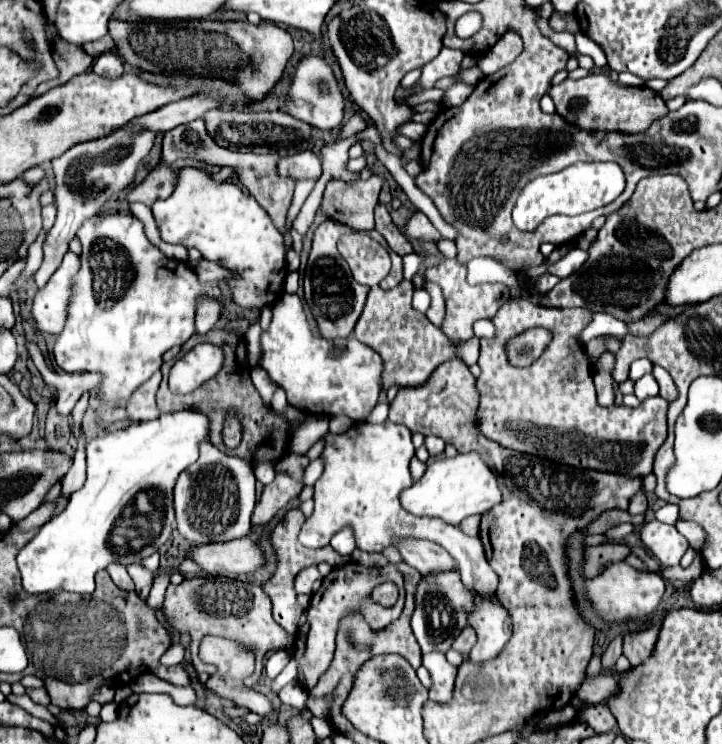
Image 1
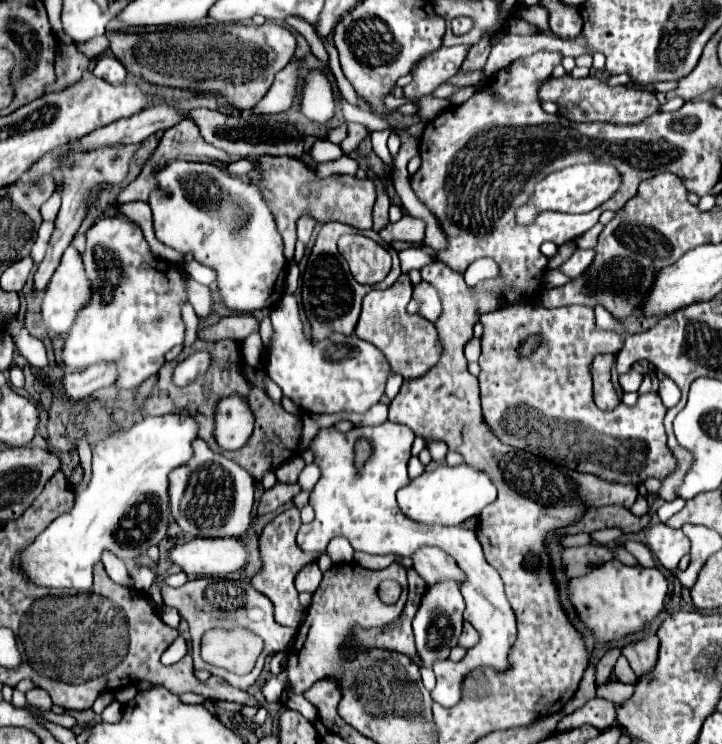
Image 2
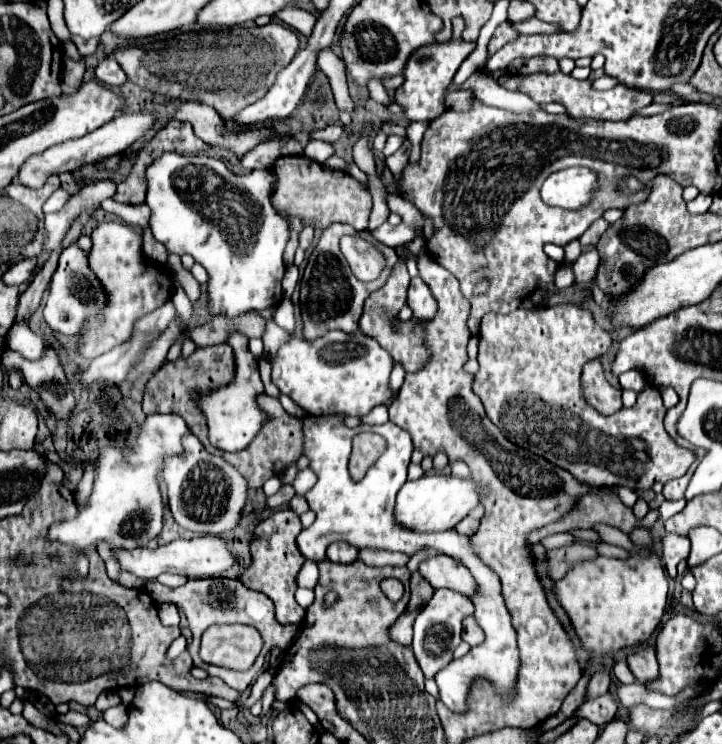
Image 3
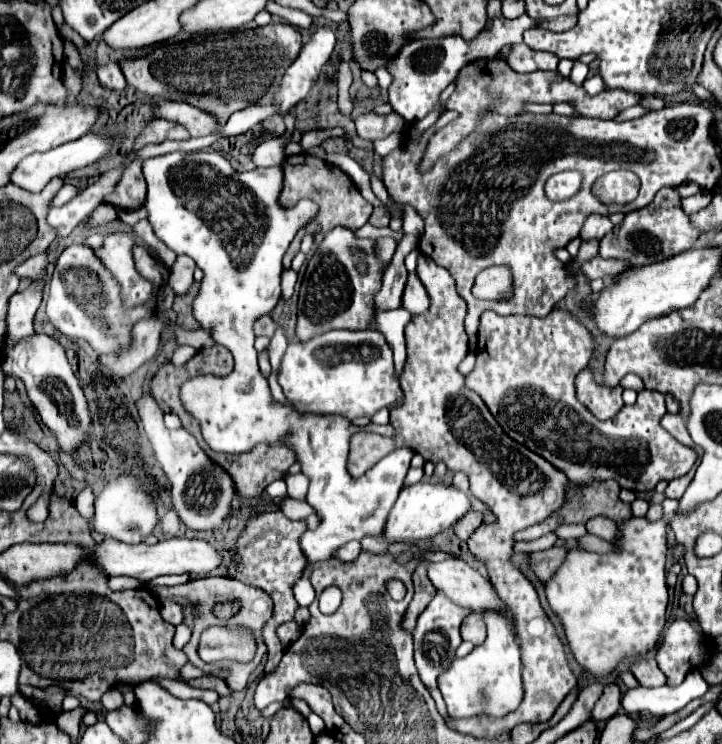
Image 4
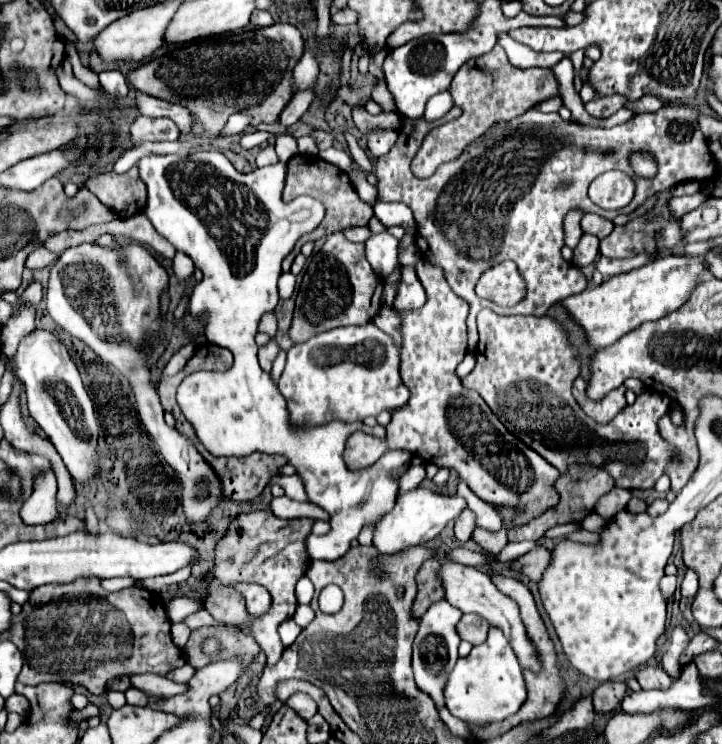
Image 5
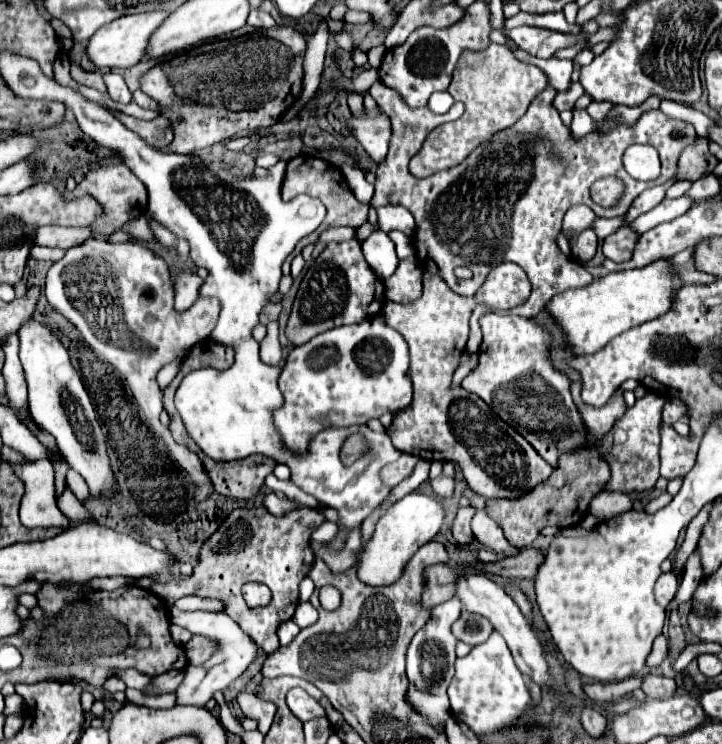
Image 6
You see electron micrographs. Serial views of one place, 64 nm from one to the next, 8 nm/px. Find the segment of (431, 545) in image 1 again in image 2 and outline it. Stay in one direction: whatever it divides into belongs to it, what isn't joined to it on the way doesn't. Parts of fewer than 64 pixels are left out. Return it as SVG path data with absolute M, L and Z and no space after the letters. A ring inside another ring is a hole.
M436 546L418 548L412 554L412 564L414 564L414 570L428 584L440 582L444 578L450 578L450 580L456 580L456 582L462 582L464 580L464 574L458 568L456 560L452 556L448 556L444 550L436 548Z

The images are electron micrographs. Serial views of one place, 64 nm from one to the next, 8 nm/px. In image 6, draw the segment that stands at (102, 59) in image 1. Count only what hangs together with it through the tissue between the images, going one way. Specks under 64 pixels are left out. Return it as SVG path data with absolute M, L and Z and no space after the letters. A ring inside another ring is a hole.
M108 72L102 78L104 78L104 84L106 84L108 94L110 94L112 100L124 102L124 104L128 104L132 100L132 94L130 94L130 90L128 90L128 86L126 86L126 82L124 82L124 78L120 74Z

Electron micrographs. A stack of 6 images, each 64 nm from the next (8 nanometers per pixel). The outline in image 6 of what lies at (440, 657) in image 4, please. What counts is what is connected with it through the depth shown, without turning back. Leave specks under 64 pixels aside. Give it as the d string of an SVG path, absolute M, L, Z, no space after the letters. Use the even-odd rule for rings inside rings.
M452 598L444 604L438 604L430 610L430 618L426 626L412 638L408 648L408 660L406 660L406 672L410 678L410 692L408 702L428 720L432 720L434 726L444 724L450 718L450 704L446 696L446 688L454 676L454 660L456 660L456 636L452 636L452 624L460 616L460 602L458 598Z

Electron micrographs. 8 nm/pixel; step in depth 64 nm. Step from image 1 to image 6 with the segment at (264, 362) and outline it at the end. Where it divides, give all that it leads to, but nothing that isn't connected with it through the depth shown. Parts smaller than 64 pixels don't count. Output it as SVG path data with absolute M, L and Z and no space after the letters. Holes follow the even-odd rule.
M376 316L376 318L368 318L368 320L360 322L360 324L350 324L350 326L332 328L332 330L328 330L328 332L324 332L324 334L314 336L310 342L306 342L306 344L302 344L302 346L294 346L292 352L288 354L286 366L284 366L284 370L282 370L282 374L280 374L280 380L278 380L280 390L282 390L282 394L284 394L284 406L276 412L274 422L276 422L276 426L278 426L278 430L280 430L282 438L284 438L284 442L286 442L286 446L288 446L292 452L306 452L308 440L310 440L316 432L320 432L320 430L324 430L324 428L330 428L330 426L364 424L366 420L370 420L370 418L380 418L380 416L386 414L386 412L396 414L396 412L400 412L400 410L404 410L404 408L412 402L412 384L410 384L406 372L408 372L408 346L406 346L406 342L404 342L404 338L402 338L396 330L392 330L388 324L384 324L378 316Z

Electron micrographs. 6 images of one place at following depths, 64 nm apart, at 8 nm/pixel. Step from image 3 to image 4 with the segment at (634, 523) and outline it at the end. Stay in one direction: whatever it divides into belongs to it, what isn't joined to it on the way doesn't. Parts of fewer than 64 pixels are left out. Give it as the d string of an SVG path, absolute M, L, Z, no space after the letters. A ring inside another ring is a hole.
M608 480L608 482L594 482L592 486L584 486L584 488L576 486L576 490L570 490L570 492L568 492L566 504L564 504L558 512L554 512L554 514L552 514L550 518L546 518L544 522L540 522L540 524L536 524L536 526L530 526L530 528L526 528L526 530L522 530L522 532L518 532L518 534L516 534L516 540L536 540L536 538L540 538L540 536L544 536L544 534L548 534L548 532L554 532L554 530L556 530L558 526L562 526L562 524L586 524L590 518L596 518L596 516L606 516L606 518L610 518L612 522L618 524L618 522L622 522L622 520L630 520L632 514L634 514L636 518L646 516L648 520L656 522L656 520L662 518L662 506L660 506L660 504L654 504L654 506L650 506L650 510L648 510L648 502L642 500L642 498L636 498L632 504L624 504L624 502L620 500L620 486L618 486L614 480Z

